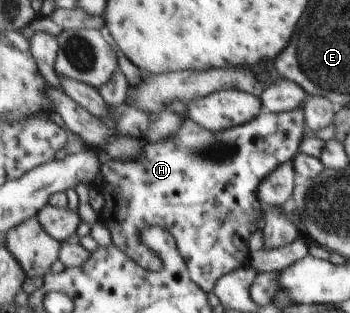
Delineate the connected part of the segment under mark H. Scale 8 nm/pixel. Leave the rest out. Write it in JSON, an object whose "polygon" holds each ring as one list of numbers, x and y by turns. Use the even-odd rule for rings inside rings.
{"polygon":[[302,106,282,113,264,110,248,123,216,133,187,119,170,140,146,143,144,153,135,162,110,159,101,167,105,203,98,218,110,231,112,243,142,267,154,272,162,269,162,259,157,252,153,252,140,241,142,229,152,225,166,229,175,237,176,245,182,257,185,257,193,280,208,293,214,292,218,280,248,263,249,239,264,225,264,205,259,197,261,184,280,165,294,161,300,153,301,143,306,137,304,125,307,123]]}

